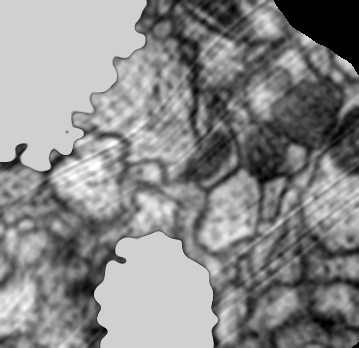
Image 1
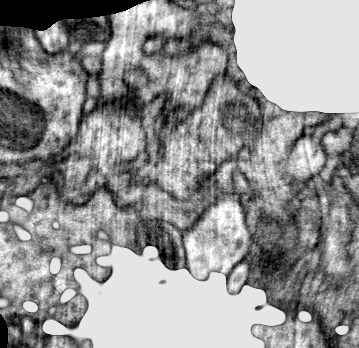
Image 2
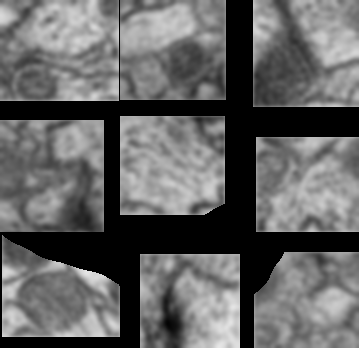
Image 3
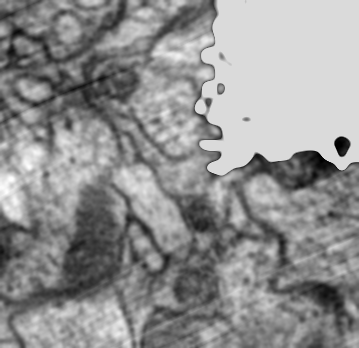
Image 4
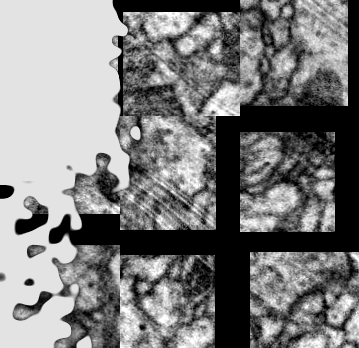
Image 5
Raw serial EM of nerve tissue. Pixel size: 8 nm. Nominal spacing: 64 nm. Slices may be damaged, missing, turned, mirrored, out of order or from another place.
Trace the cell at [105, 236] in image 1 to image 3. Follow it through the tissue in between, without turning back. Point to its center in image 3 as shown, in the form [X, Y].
[62, 95]

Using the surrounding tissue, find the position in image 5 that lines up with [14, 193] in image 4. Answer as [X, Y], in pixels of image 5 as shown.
[179, 344]

